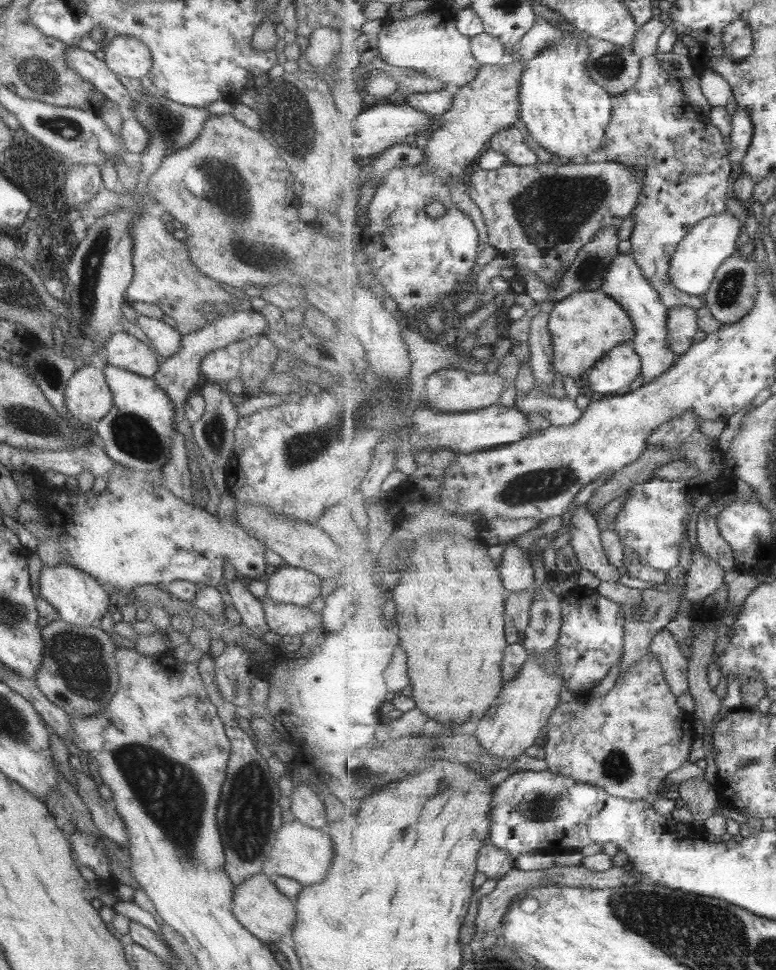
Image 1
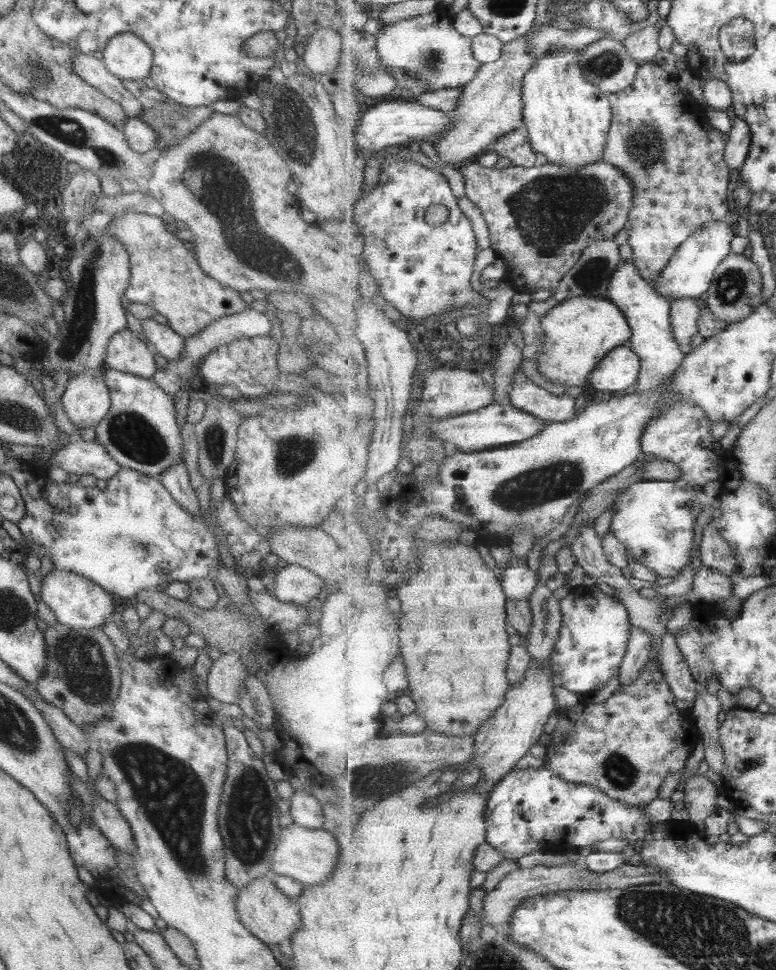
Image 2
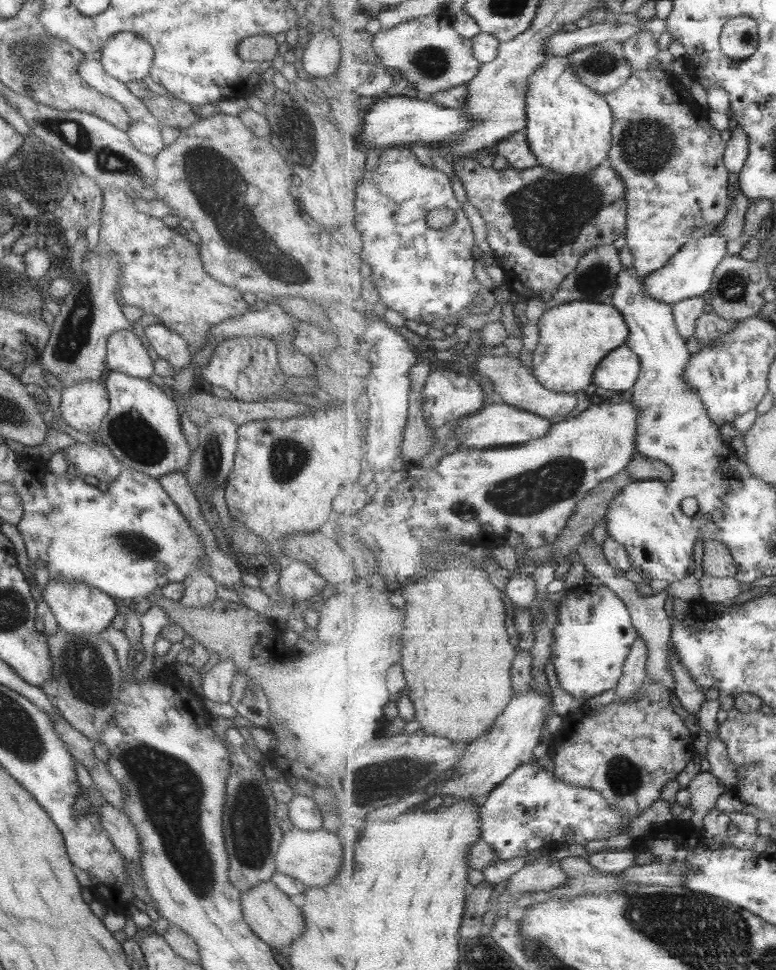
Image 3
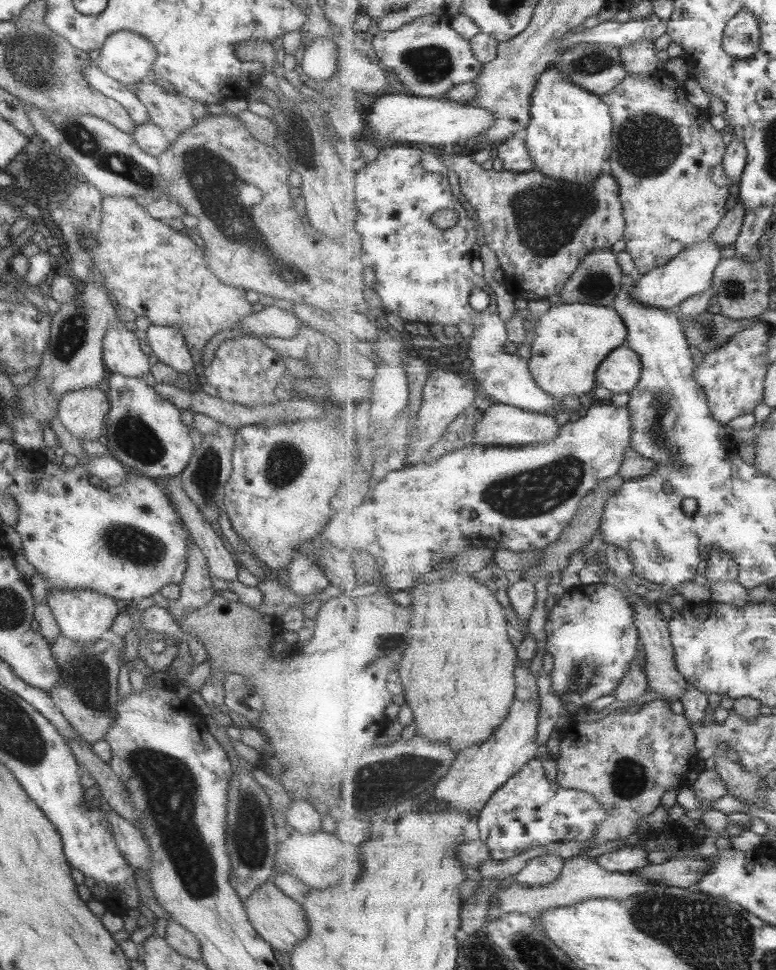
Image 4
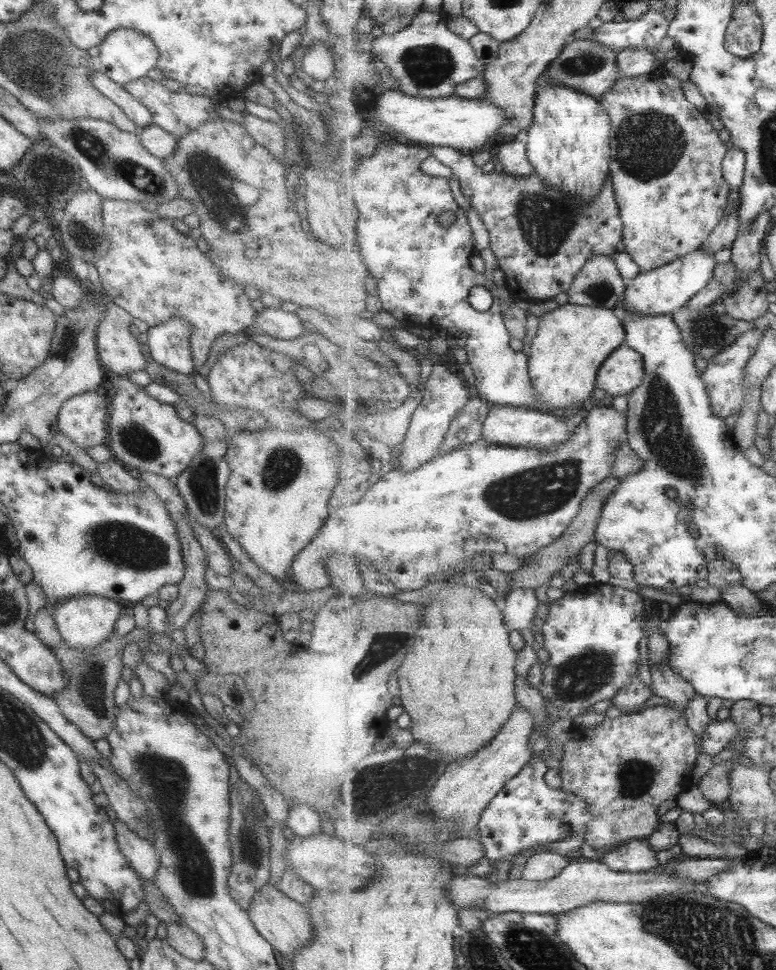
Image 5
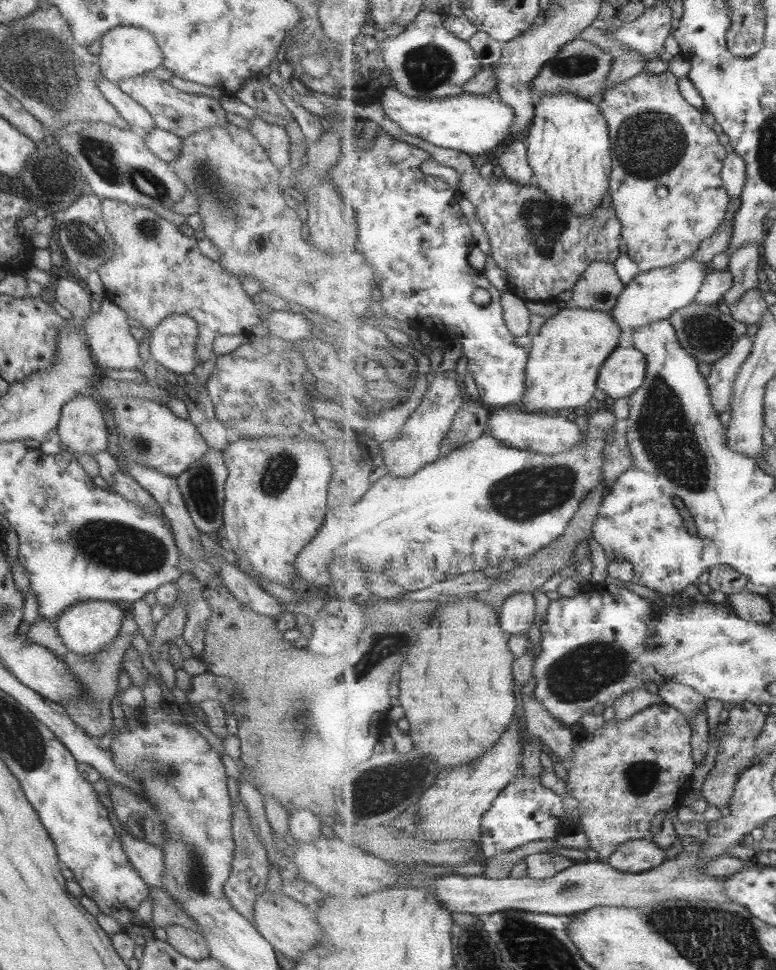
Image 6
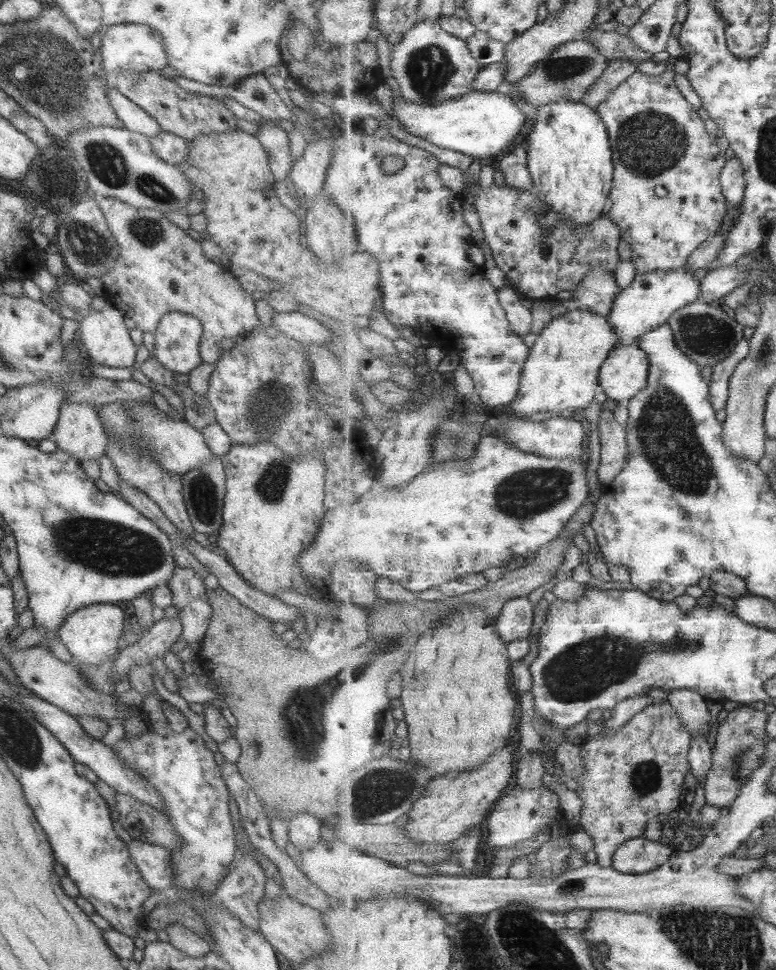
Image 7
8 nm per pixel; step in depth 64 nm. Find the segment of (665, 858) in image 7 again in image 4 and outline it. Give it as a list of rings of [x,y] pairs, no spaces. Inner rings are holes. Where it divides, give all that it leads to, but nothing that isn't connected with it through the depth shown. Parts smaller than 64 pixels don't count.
[[[627,846],[599,856],[595,861],[609,872],[633,873],[650,864],[647,862],[647,853],[641,846]]]

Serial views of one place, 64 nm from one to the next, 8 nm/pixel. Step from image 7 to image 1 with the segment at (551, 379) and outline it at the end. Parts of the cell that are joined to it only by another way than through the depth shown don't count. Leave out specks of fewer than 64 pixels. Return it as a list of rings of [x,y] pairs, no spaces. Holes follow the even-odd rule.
[[[602,291],[577,292],[576,294],[573,294],[572,296],[569,296],[568,298],[565,298],[564,300],[558,302],[549,320],[549,327],[550,330],[552,331],[551,335],[553,336],[553,345],[554,345],[553,356],[556,374],[560,373],[562,377],[566,376],[570,377],[575,382],[578,382],[578,378],[581,376],[581,374],[587,375],[595,367],[595,364],[597,364],[599,360],[602,360],[604,358],[607,352],[611,351],[613,348],[618,347],[619,345],[633,343],[637,335],[634,321],[632,320],[631,316],[629,316],[629,314],[627,313],[627,310],[622,305],[619,305],[618,302],[615,301],[611,296],[608,296],[606,293],[603,293]]]

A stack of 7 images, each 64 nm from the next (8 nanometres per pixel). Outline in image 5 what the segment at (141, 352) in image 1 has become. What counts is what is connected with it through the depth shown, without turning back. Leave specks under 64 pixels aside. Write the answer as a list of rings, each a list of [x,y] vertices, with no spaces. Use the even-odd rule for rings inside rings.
[[[105,300],[106,310],[102,315],[103,318],[96,329],[96,348],[97,356],[100,359],[100,365],[109,373],[109,375],[127,375],[131,372],[141,371],[148,360],[141,353],[140,344],[135,337],[130,334],[130,326],[133,321],[125,310],[115,306]]]

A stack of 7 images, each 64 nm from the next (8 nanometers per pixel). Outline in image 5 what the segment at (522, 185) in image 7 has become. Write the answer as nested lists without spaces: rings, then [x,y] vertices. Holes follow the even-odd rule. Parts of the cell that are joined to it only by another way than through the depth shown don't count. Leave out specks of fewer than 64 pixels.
[[[513,140],[500,144],[497,155],[505,173],[516,177],[529,177],[535,173],[535,167],[528,157],[528,143]]]

